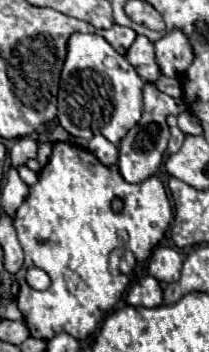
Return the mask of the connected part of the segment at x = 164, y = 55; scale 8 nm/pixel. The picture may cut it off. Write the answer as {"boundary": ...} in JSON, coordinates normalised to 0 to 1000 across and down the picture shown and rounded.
{"boundary":[[[837,85],[742,119],[742,170],[780,216],[866,222],[923,170],[923,142],[876,91]]]}

